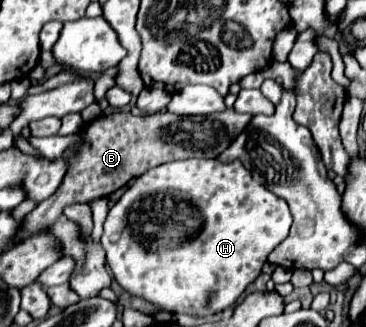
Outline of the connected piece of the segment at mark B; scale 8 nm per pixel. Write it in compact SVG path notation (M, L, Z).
M118 110L98 116L76 132L82 142L76 148L64 150L68 170L60 188L24 218L20 236L28 236L48 226L50 222L56 222L64 206L74 202L90 202L94 198L106 198L118 188L126 186L132 178L142 176L146 170L158 164L186 158L218 158L246 128L248 122L250 116L238 114L234 110L222 110L208 116L176 116L170 112L160 112L146 118Z

